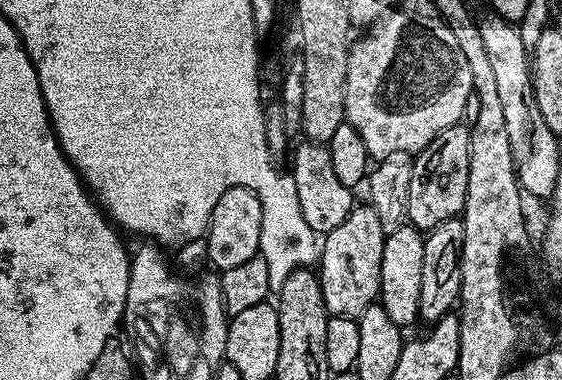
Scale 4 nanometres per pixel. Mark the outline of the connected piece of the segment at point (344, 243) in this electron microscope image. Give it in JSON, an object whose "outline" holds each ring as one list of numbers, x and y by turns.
{"outline":[[368,203,354,204,347,219,343,219,335,231,324,234,319,249,319,280,325,310,329,314,359,318,367,307,378,300,385,234,383,223,379,223,379,215,375,215,372,205]]}

